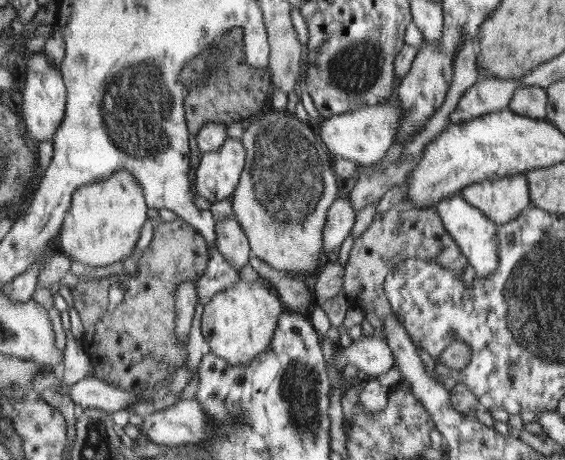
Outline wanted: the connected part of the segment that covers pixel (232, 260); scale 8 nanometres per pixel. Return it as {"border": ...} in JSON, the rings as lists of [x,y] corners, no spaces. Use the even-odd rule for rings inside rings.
{"border":[[[234,214],[218,220],[216,227],[215,244],[218,251],[226,258],[230,266],[237,271],[246,266],[251,256],[251,248],[249,247],[248,238]]]}

